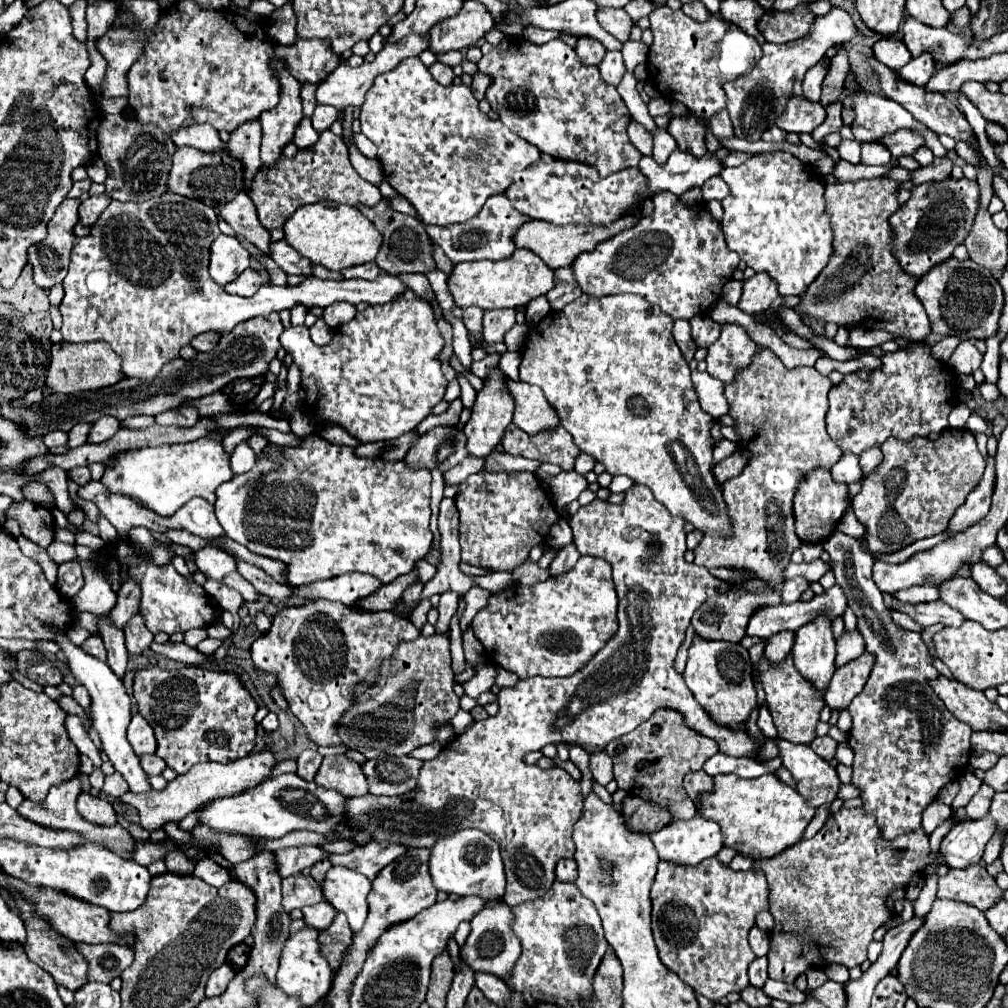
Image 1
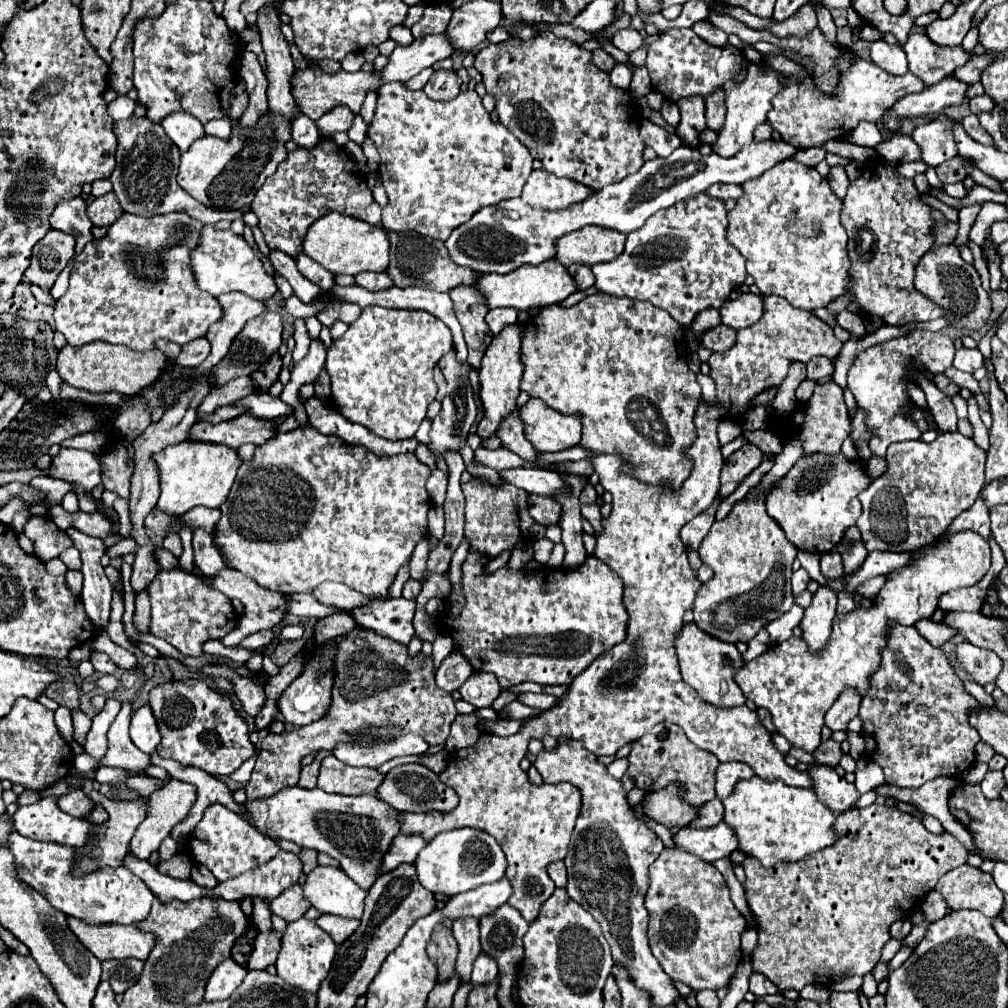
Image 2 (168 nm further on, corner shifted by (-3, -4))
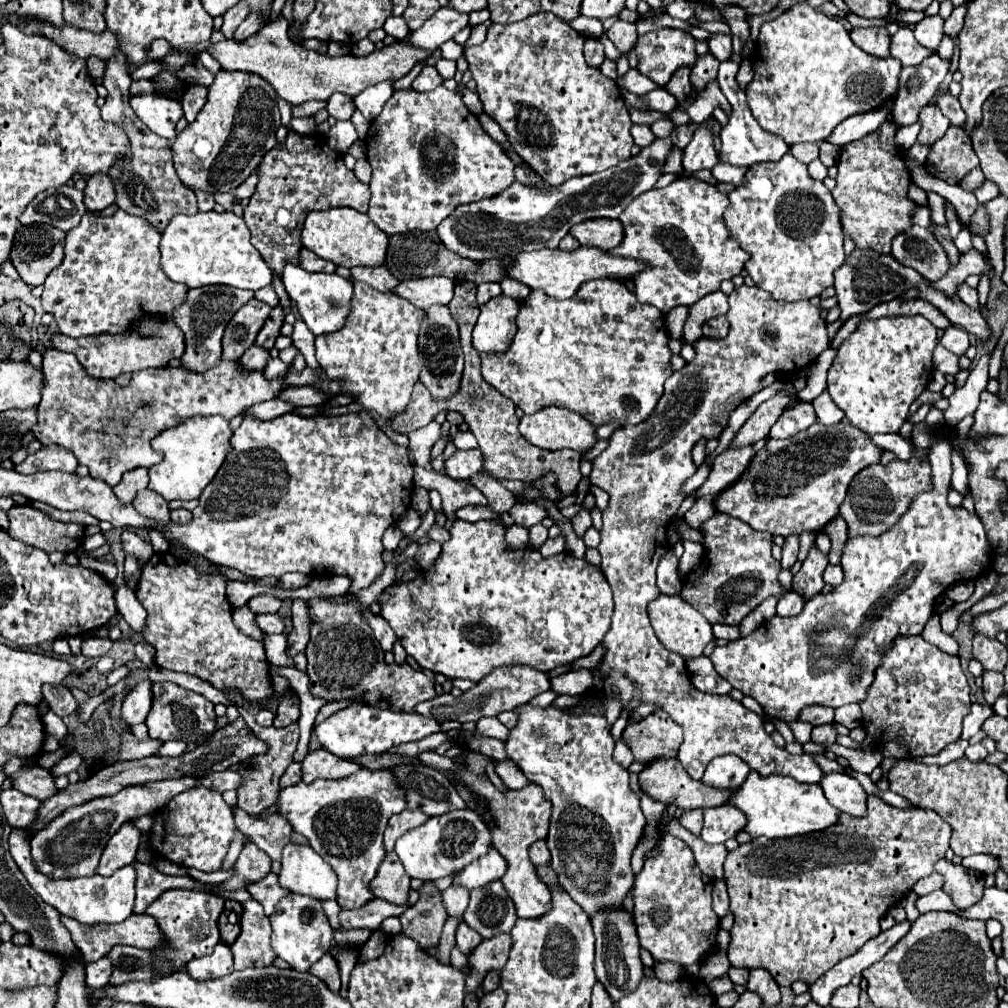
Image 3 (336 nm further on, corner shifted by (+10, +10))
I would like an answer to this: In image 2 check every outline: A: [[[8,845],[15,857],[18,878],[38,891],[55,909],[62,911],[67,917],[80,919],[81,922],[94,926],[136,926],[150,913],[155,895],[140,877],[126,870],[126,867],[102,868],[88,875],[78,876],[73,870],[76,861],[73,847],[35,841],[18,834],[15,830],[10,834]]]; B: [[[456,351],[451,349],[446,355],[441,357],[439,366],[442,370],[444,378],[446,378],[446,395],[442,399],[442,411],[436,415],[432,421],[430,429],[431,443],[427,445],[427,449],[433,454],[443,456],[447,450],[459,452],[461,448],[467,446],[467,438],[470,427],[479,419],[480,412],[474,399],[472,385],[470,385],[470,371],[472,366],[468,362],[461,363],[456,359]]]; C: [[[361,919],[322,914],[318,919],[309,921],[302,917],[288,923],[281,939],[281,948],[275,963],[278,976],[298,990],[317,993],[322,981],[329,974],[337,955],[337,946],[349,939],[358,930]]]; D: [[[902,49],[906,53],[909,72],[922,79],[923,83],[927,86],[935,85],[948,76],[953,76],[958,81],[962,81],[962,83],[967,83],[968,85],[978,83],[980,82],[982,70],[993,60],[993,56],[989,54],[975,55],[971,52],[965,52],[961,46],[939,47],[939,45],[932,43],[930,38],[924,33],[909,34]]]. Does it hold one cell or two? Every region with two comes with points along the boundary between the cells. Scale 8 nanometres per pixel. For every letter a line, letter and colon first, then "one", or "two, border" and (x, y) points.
A: one
B: one
C: two, border (315, 919), (315, 922), (337, 945)
D: two, border (971, 53), (961, 65), (951, 75)

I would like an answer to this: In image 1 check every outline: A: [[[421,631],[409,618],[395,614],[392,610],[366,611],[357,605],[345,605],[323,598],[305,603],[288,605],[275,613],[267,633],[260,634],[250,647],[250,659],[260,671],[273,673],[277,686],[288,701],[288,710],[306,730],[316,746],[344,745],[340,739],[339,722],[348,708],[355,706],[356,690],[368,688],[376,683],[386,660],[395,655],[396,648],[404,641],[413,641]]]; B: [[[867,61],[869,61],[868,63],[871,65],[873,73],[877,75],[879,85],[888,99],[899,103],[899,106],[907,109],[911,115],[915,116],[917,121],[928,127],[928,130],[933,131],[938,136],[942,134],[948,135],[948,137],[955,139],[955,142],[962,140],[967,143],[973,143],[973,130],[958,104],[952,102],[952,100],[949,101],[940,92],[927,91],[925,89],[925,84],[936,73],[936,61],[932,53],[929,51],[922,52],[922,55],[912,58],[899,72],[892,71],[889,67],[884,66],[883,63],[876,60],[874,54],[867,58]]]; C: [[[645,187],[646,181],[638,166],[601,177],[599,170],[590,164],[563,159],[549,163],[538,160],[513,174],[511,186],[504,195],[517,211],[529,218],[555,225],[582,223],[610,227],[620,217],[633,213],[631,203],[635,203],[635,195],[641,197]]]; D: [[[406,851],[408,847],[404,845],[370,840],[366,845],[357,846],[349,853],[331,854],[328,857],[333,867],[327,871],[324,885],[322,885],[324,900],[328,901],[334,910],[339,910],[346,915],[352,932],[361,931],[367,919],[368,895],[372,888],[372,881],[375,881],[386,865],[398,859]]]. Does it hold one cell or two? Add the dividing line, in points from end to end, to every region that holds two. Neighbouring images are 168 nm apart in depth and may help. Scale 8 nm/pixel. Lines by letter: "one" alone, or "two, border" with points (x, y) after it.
A: one
B: two, border (897, 72), (904, 80), (915, 85), (924, 86)
C: one
D: two, border (333, 866), (346, 866), (363, 874), (371, 882)

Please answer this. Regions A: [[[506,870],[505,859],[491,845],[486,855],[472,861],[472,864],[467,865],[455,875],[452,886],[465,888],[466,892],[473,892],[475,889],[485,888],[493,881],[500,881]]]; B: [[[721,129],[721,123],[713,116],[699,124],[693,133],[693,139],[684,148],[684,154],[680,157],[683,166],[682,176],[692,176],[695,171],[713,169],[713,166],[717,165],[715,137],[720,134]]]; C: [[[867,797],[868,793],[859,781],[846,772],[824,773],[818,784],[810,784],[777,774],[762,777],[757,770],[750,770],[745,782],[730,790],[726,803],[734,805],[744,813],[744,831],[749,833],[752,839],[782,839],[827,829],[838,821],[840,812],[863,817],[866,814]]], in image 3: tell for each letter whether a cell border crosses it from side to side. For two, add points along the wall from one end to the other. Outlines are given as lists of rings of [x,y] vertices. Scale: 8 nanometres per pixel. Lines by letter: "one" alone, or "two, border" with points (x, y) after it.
A: one
B: one
C: two, border (817, 784), (822, 788), (826, 800), (839, 812)

